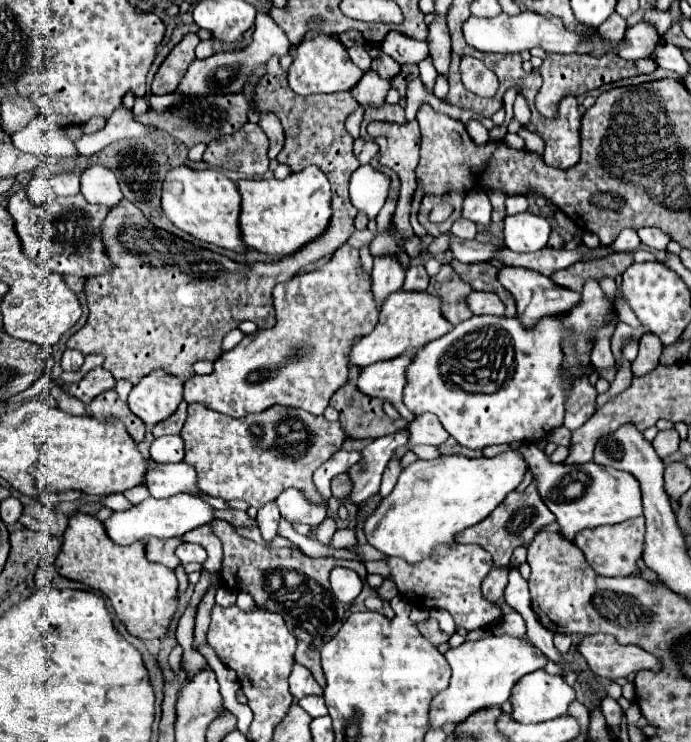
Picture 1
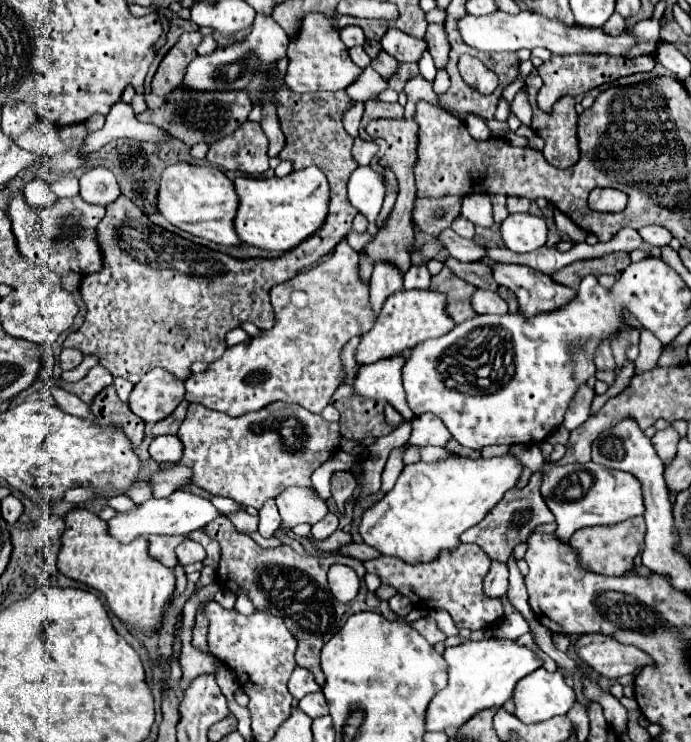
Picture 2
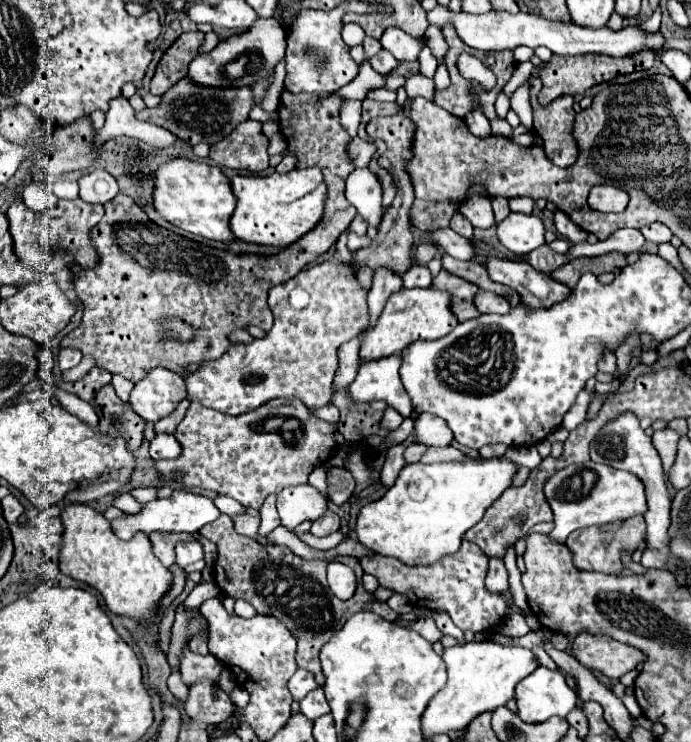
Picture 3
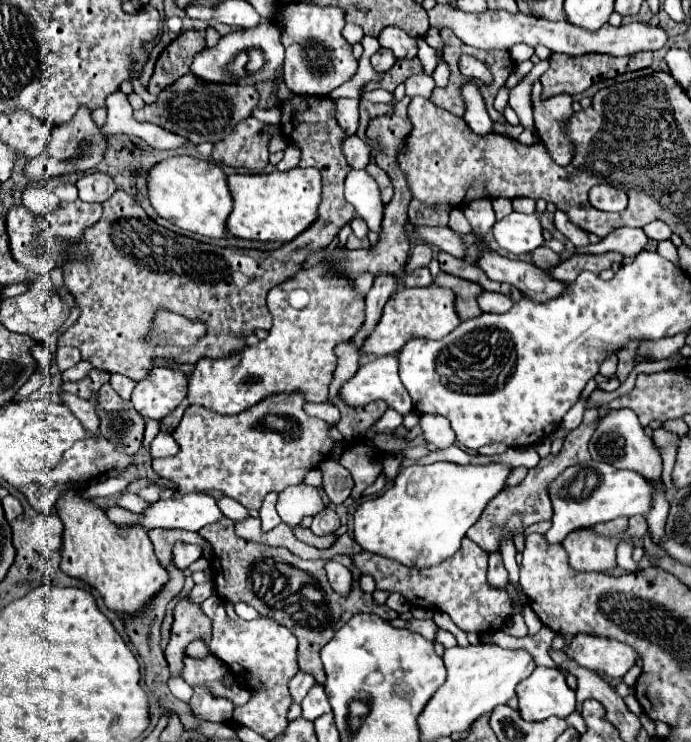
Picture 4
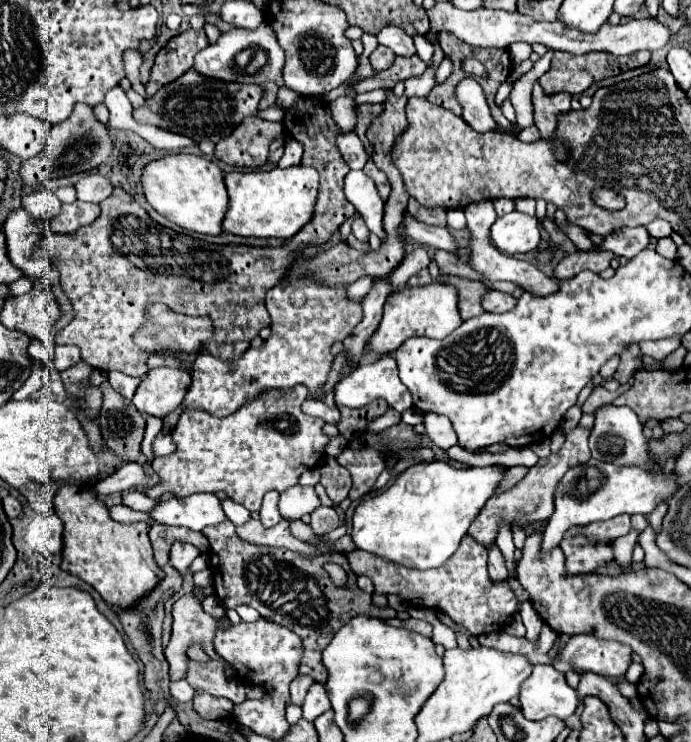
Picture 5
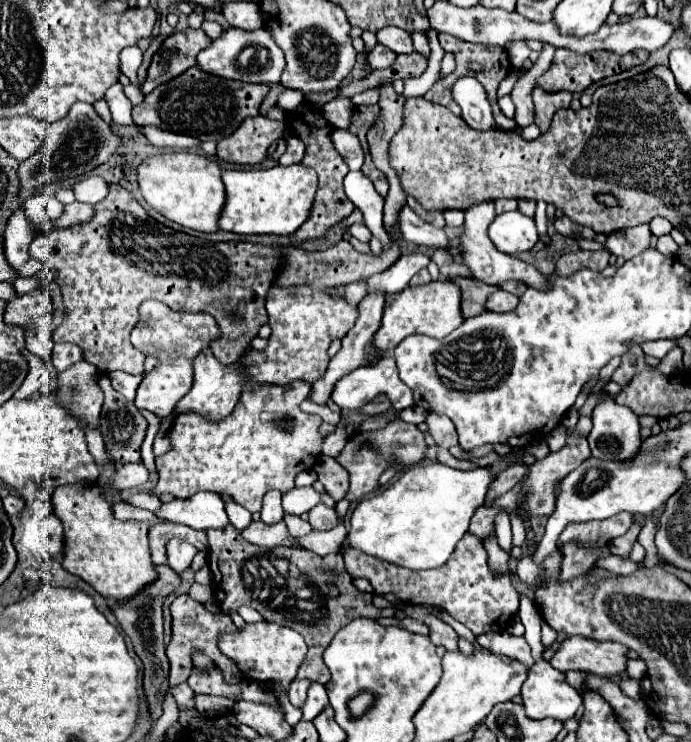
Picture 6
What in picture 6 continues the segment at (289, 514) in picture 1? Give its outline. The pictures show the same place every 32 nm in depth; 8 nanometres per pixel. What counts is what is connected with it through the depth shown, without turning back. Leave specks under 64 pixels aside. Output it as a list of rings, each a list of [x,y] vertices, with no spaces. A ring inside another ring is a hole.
[[[304,486],[304,488],[294,488],[290,492],[284,494],[282,498],[282,506],[284,506],[284,512],[286,514],[304,514],[304,512],[310,512],[312,506],[320,504],[322,502],[322,496],[326,492],[316,492],[312,486]]]

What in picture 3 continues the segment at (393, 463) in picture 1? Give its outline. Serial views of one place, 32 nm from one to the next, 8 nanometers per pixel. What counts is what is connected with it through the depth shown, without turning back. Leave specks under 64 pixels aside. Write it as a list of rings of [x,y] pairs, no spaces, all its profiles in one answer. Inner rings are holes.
[[[415,430],[411,432],[408,439],[402,445],[394,446],[389,449],[381,470],[381,481],[385,488],[391,488],[394,485],[399,472],[405,466],[403,450],[412,443],[414,434]]]

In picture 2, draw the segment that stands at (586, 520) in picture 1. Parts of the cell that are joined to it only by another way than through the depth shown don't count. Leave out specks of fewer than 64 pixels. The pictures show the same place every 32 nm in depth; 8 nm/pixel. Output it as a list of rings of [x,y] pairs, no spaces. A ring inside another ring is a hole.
[[[520,444],[520,446],[512,446],[510,454],[514,454],[520,464],[528,466],[530,470],[542,470],[544,478],[542,478],[542,496],[548,504],[548,508],[552,510],[552,514],[556,516],[556,530],[554,536],[558,540],[566,540],[572,536],[572,532],[586,528],[586,526],[608,526],[608,524],[618,524],[622,520],[640,516],[644,512],[644,496],[642,496],[642,488],[640,482],[636,480],[636,476],[628,474],[628,472],[620,472],[614,468],[606,468],[602,464],[594,464],[594,462],[586,462],[586,464],[568,464],[568,466],[558,466],[558,468],[546,468],[544,466],[544,456],[540,454],[538,446],[534,444]],[[584,476],[590,476],[592,482],[588,486],[582,484]],[[572,486],[580,486],[582,488],[582,496],[572,498],[570,496],[570,488]]]

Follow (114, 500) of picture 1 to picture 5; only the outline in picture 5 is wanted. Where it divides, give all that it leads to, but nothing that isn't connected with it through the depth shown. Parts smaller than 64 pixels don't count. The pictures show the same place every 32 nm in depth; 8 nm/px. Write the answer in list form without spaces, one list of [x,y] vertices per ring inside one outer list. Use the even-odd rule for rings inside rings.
[[[128,492],[128,494],[124,494],[122,504],[130,506],[134,510],[146,510],[148,512],[148,510],[154,510],[158,506],[158,500],[146,496],[144,492]]]

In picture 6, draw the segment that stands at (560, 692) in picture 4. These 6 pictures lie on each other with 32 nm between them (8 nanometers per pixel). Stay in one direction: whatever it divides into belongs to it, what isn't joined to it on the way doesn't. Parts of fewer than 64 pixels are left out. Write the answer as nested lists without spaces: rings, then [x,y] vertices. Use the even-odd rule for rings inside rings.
[[[534,656],[536,662],[528,672],[528,678],[522,684],[522,704],[526,708],[526,714],[532,716],[534,720],[540,718],[556,718],[560,722],[574,718],[576,710],[582,706],[582,694],[572,688],[566,680],[564,680],[564,672],[558,672],[556,668],[550,666],[550,662],[546,662],[540,656]]]

